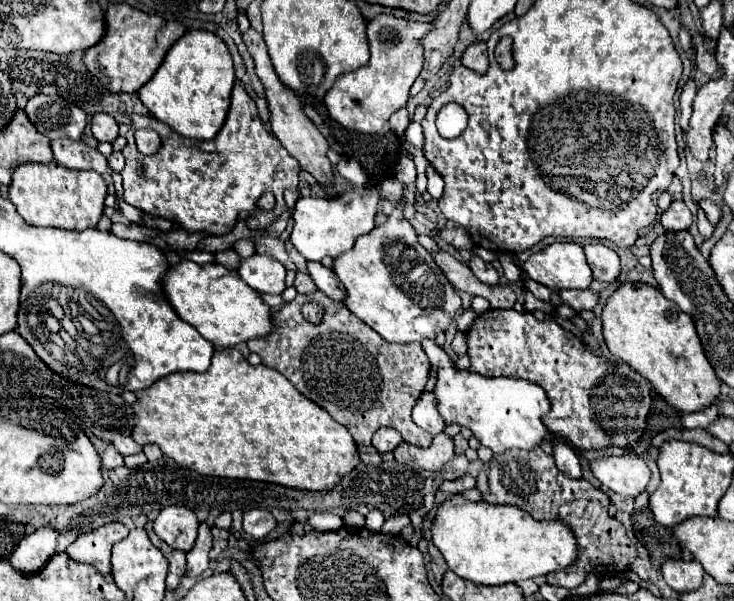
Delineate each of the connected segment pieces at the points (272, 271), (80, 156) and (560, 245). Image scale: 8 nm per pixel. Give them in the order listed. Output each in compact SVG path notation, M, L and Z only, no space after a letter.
M252 256L240 262L238 274L246 284L258 292L282 294L286 286L286 268L270 256Z
M54 140L52 142L52 152L54 160L66 168L74 170L96 170L98 174L106 176L110 174L113 178L115 194L122 198L122 176L108 166L107 159L96 150L86 146L82 140Z
M554 242L532 254L524 263L520 264L517 259L514 263L528 274L528 278L554 292L566 288L582 290L592 284L592 272L584 248L576 242Z

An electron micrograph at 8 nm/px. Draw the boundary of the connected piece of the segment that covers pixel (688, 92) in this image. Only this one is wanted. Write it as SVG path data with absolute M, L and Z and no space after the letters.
M691 78L684 86L682 90L682 96L680 96L680 126L684 132L688 132L688 122L690 122L690 116L692 116L692 102L694 102L694 96L696 96L696 84L694 78Z

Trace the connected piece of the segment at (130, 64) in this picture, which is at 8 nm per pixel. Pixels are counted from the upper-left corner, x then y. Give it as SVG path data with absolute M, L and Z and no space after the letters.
M112 4L106 12L106 36L84 52L86 68L112 92L138 92L154 76L170 46L184 32L186 26L182 22L164 20L158 14L146 14L128 4Z

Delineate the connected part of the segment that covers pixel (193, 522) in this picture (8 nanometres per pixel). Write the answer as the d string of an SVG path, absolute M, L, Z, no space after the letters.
M170 506L164 508L154 520L154 532L168 546L188 552L198 536L198 518L194 512L190 512L190 508Z

